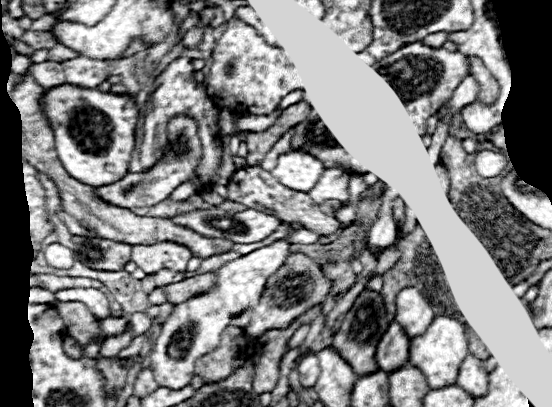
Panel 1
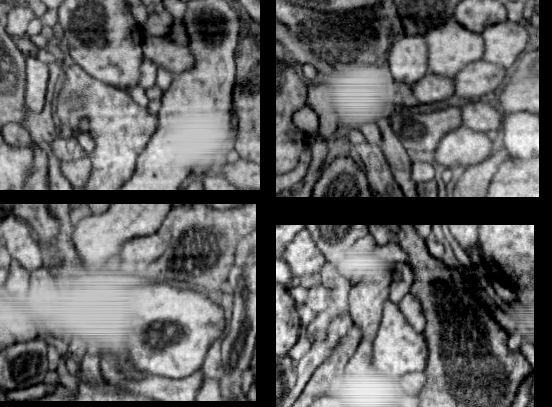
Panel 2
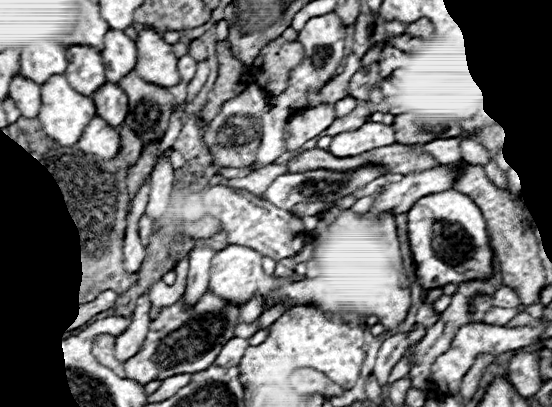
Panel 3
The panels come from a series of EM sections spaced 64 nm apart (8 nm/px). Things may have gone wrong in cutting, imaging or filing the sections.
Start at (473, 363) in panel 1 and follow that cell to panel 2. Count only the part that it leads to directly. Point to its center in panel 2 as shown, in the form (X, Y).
(474, 14)

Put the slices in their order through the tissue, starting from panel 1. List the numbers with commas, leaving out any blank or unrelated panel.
1, 3, 2

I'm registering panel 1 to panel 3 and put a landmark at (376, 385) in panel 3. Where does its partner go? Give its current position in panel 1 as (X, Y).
(211, 9)

